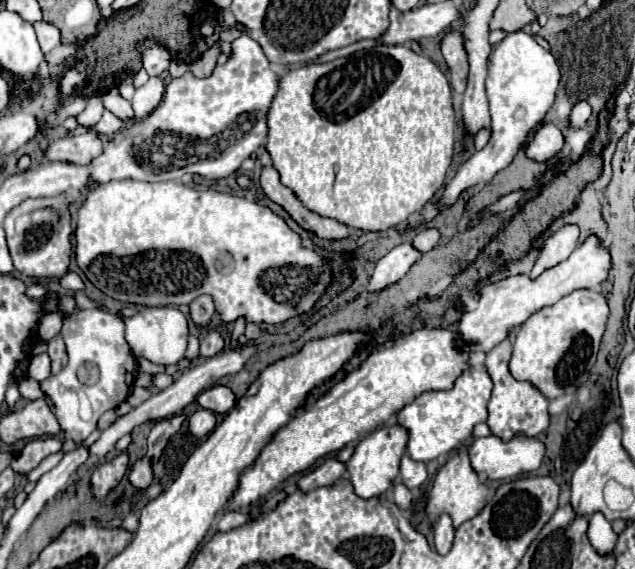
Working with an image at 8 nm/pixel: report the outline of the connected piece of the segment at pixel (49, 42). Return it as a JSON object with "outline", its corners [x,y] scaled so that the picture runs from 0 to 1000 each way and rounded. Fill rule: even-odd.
{"outline":[[[69,37],[57,39],[52,46],[68,95],[77,93],[96,76],[94,54],[90,49],[79,49]]]}

